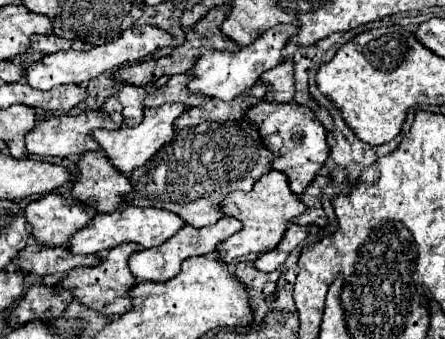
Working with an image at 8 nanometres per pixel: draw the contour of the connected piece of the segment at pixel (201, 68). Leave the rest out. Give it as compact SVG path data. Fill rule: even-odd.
M279 24L275 28L269 28L267 32L263 32L263 36L259 36L259 40L255 40L249 46L243 46L237 52L217 52L217 50L209 52L193 64L191 74L189 74L189 82L187 82L187 90L203 94L207 98L233 100L239 94L243 94L245 90L249 90L253 84L257 84L259 76L265 70L283 62L281 50L287 44L287 40L289 40L287 24Z

